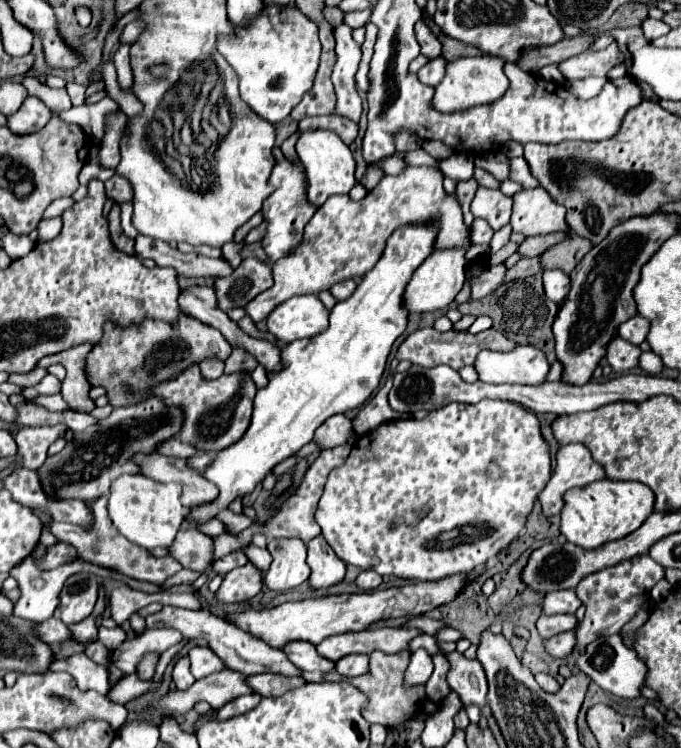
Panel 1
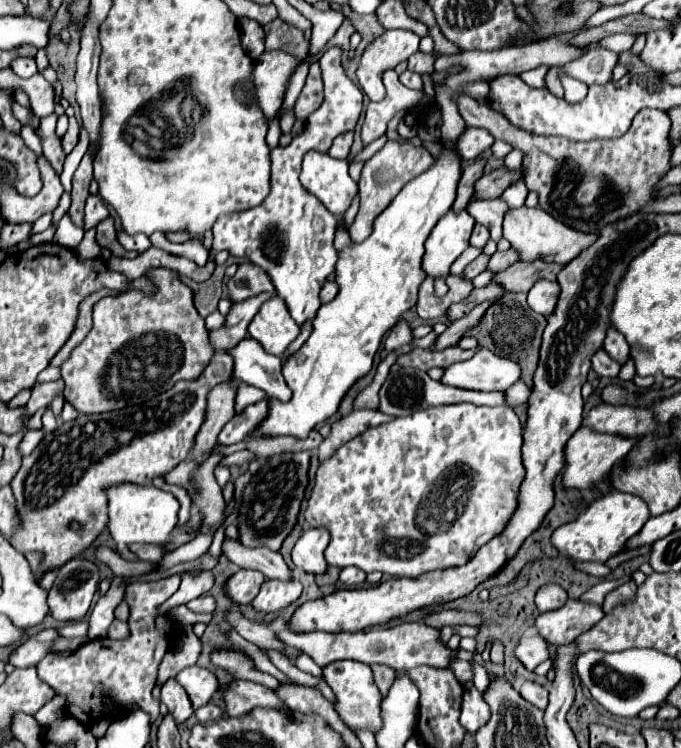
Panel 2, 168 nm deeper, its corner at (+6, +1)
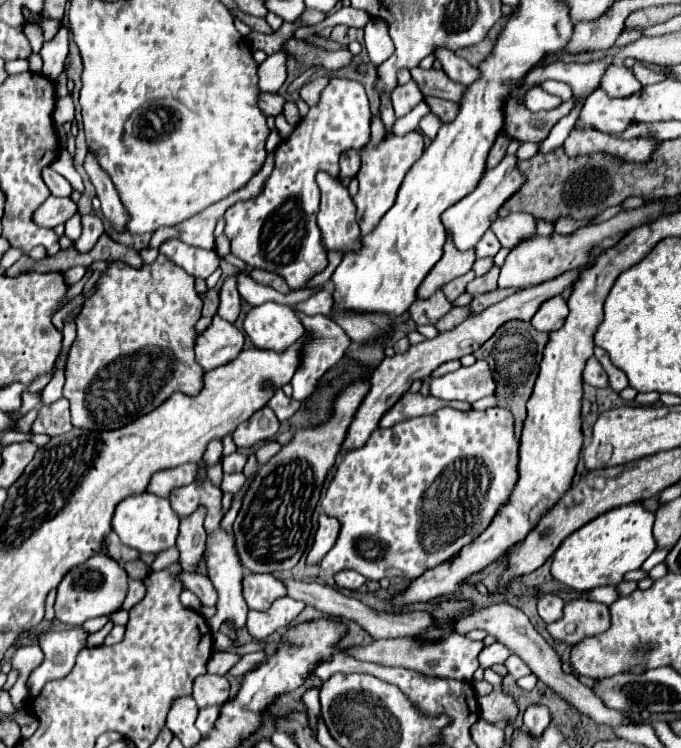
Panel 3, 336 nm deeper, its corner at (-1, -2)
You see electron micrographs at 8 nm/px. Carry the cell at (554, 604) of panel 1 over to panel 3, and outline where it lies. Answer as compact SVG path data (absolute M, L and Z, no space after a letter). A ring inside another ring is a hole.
M551 593L541 595L539 601L537 601L537 613L539 613L539 617L541 617L547 625L553 623L553 621L557 621L557 619L561 619L563 607L565 607L565 601L559 599L557 595L551 595Z

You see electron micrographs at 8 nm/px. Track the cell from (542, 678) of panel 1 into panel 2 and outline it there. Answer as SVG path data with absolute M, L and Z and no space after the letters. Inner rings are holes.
M530 680L524 682L520 688L520 694L538 708L546 708L546 704L548 704L548 690L536 682L530 682Z

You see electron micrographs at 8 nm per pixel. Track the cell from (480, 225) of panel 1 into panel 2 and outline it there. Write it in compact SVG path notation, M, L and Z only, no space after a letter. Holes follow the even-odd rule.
M476 224L476 226L474 226L474 232L472 232L472 238L470 238L470 244L472 244L472 246L478 246L478 248L484 248L484 244L488 242L488 238L490 238L488 228Z

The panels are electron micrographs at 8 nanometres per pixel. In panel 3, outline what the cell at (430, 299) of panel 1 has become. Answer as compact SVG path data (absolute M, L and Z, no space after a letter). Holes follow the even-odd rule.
M505 155L497 167L493 167L491 171L485 171L485 175L479 181L477 189L473 193L469 193L467 197L463 197L459 203L455 203L453 207L449 207L443 213L443 223L451 231L453 243L461 251L473 249L477 245L477 241L483 237L483 233L497 219L499 207L503 207L503 203L507 199L511 199L511 195L515 195L515 191L519 191L519 187L523 183L525 183L525 179L523 179L523 173L517 167L517 157L515 155Z

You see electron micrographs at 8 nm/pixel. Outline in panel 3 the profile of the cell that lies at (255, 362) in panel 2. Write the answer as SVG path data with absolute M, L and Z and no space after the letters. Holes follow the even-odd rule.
M277 389L275 395L267 403L267 407L271 407L275 411L275 415L277 415L279 421L287 421L289 417L293 417L293 413L299 409L299 405L301 405L299 401L287 397L281 389Z

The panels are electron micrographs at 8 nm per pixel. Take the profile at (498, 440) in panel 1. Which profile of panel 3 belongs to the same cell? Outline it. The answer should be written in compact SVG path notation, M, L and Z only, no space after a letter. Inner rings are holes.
M491 407L485 411L455 411L455 409L439 409L435 415L427 415L427 417L415 417L415 419L407 419L403 423L397 423L391 429L377 429L369 441L355 451L349 451L343 455L337 473L327 489L327 495L321 503L323 513L325 515L333 515L339 519L341 523L341 531L337 537L335 547L321 559L319 567L321 569L329 569L333 573L343 571L343 569L355 569L357 573L361 573L367 579L379 581L383 577L405 577L405 579L417 579L421 573L425 573L425 567L431 569L451 557L455 557L461 547L465 547L467 543L471 543L479 533L483 533L487 529L487 525L493 521L495 513L499 511L499 507L509 499L515 481L517 481L517 451L519 451L519 441L513 435L513 415L507 409L499 409L499 407ZM431 527L437 527L437 541L433 545L433 549L425 551L425 533Z

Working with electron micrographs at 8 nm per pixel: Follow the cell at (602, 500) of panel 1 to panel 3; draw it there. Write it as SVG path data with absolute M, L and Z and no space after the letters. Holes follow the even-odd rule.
M639 503L623 505L599 515L559 545L551 563L551 577L575 591L619 585L625 573L639 569L657 549L657 541L653 537L653 519L655 515L643 509Z

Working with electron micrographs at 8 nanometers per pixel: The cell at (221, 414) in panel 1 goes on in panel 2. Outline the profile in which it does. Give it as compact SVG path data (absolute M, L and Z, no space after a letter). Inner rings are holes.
M258 402L258 404L250 404L246 406L240 414L236 414L218 434L218 442L220 444L236 444L248 438L248 434L266 418L268 414L268 406L266 402Z

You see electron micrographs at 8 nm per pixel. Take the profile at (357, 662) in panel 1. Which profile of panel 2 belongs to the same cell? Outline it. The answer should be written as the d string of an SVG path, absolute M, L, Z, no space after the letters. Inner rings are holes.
M338 660L338 662L332 662L324 668L324 678L326 678L328 686L334 690L336 698L338 698L336 710L350 730L354 730L354 728L364 728L370 732L380 730L382 696L378 692L378 686L374 682L374 676L372 676L372 670L368 664L356 664L352 660Z

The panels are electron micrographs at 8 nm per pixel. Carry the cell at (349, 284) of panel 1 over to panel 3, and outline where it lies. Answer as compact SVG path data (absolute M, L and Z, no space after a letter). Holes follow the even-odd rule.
M321 289L315 295L311 295L309 299L297 303L295 309L305 313L305 315L309 315L309 317L311 315L327 315L329 317L331 315L331 307L333 307L331 301L333 301L333 295L327 289Z

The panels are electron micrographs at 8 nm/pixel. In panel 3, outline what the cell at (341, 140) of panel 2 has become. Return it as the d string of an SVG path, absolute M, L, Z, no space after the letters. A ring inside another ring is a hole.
M347 151L341 155L341 177L355 177L359 171L359 151Z

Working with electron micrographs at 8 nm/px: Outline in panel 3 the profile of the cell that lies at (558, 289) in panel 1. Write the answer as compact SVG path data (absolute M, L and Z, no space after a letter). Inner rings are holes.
M551 297L549 301L545 301L539 311L533 315L531 319L531 325L537 329L537 331L557 331L559 327L563 327L565 323L565 317L567 317L569 309L567 309L567 303L563 301L563 297Z

